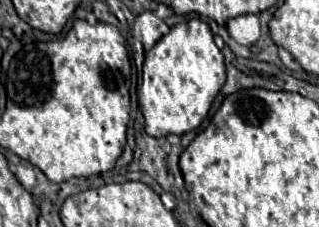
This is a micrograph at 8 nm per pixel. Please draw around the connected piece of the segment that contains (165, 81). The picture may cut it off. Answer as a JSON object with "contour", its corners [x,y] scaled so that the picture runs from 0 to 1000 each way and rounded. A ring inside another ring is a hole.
{"contour":[[[592,84],[542,110],[530,145],[455,233],[448,357],[436,383],[436,471],[455,515],[455,577],[473,604],[517,604],[618,568],[649,515],[699,366],[699,233],[674,198],[655,110],[630,84]]]}

